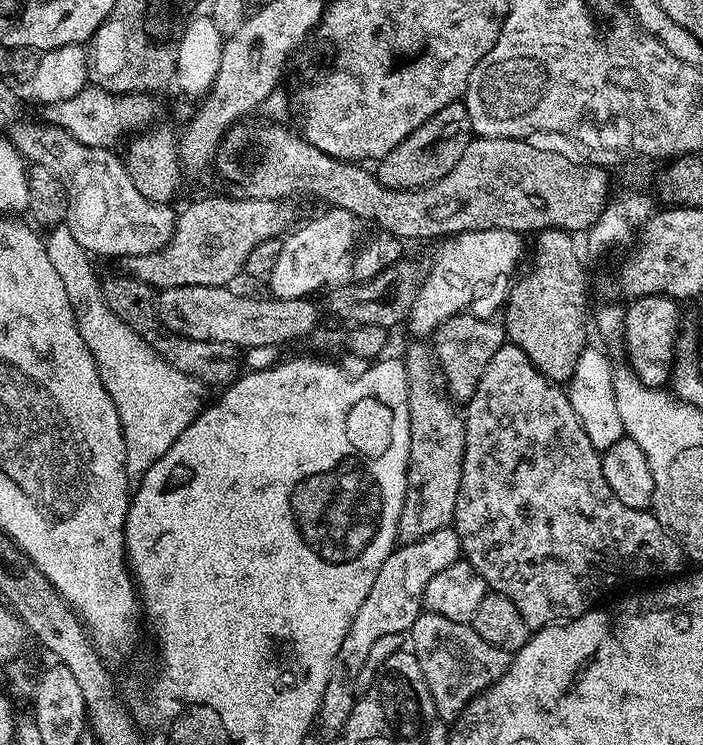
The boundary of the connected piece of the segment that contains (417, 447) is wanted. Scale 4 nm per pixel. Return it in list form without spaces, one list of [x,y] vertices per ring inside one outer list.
[[[412,342],[402,353],[408,379],[408,409],[410,410],[410,454],[406,498],[400,515],[401,541],[421,540],[434,530],[449,527],[456,515],[458,490],[462,486],[464,461],[464,416],[442,387],[440,369],[434,363],[434,352],[427,343]]]

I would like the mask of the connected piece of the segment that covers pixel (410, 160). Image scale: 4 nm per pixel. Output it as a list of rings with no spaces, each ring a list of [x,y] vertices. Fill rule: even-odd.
[[[463,103],[447,104],[438,114],[431,116],[414,134],[410,134],[390,154],[378,161],[374,175],[384,188],[397,188],[400,191],[412,191],[413,188],[424,188],[433,184],[438,178],[454,170],[454,162],[462,158],[462,150],[474,138],[470,114]]]

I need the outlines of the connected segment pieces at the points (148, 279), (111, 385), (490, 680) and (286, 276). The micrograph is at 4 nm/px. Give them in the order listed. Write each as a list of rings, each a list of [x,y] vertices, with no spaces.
[[[204,196],[186,205],[184,213],[176,216],[176,230],[166,247],[150,254],[119,257],[119,271],[146,282],[153,290],[174,286],[223,288],[231,285],[231,280],[243,273],[246,258],[250,258],[258,242],[283,237],[293,227],[292,212],[287,203],[232,196]]]
[[[62,223],[57,228],[51,229],[44,240],[46,255],[50,257],[50,263],[54,265],[54,271],[58,273],[58,278],[62,278],[66,295],[70,298],[70,310],[74,310],[74,322],[78,326],[78,334],[82,334],[82,342],[94,354],[94,362],[98,366],[98,374],[104,383],[106,394],[114,398],[114,406],[118,410],[118,418],[122,422],[122,434],[126,442],[126,474],[129,481],[138,482],[174,446],[174,438],[194,422],[194,418],[206,407],[204,400],[205,385],[182,374],[182,370],[174,370],[174,366],[167,364],[165,360],[152,349],[151,344],[145,342],[144,338],[134,331],[106,302],[102,291],[101,277],[96,277],[96,272],[92,269],[93,257],[85,248],[78,246],[74,239],[74,234],[70,234],[67,223]]]
[[[421,611],[420,617],[412,624],[410,650],[418,658],[418,666],[422,666],[436,716],[444,722],[455,722],[475,696],[506,674],[510,663],[509,653],[490,646],[490,642],[475,632],[471,624],[450,622],[450,618],[442,618],[442,614],[426,611]]]
[[[329,207],[328,212],[304,224],[300,229],[289,231],[283,237],[282,254],[278,254],[278,262],[274,262],[274,270],[266,278],[266,284],[272,287],[271,295],[278,300],[299,300],[311,297],[332,275],[336,267],[353,251],[352,239],[356,236],[357,221],[341,208]]]

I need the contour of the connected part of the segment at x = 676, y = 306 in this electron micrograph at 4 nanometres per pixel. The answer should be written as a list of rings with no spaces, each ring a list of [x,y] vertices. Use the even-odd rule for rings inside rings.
[[[637,296],[632,305],[624,308],[624,338],[622,352],[625,352],[628,367],[638,374],[638,378],[651,388],[664,388],[672,379],[672,364],[676,361],[676,342],[682,331],[680,325],[681,305],[670,296]]]

